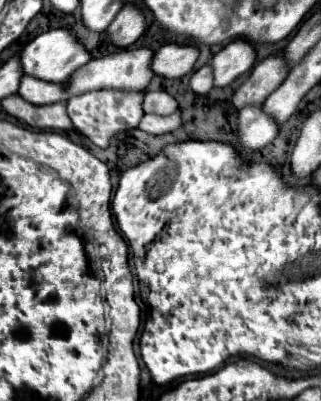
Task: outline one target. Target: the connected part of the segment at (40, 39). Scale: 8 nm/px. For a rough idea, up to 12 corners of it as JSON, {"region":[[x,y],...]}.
{"region":[[70,28],[22,50],[24,74],[66,82],[92,58]]}

